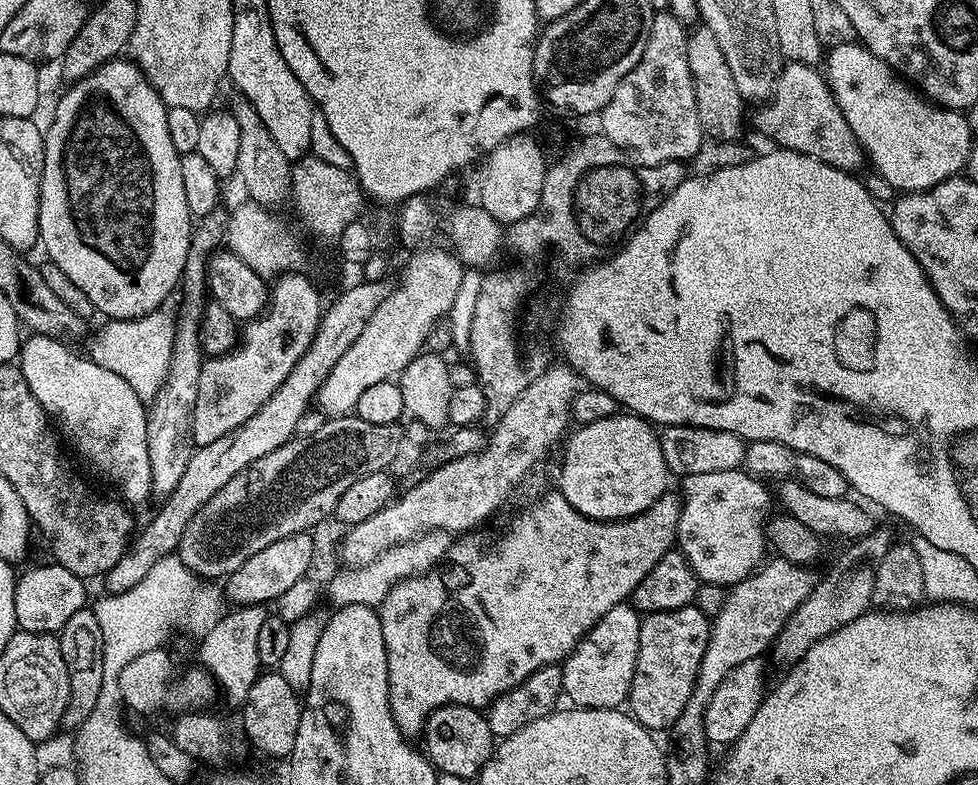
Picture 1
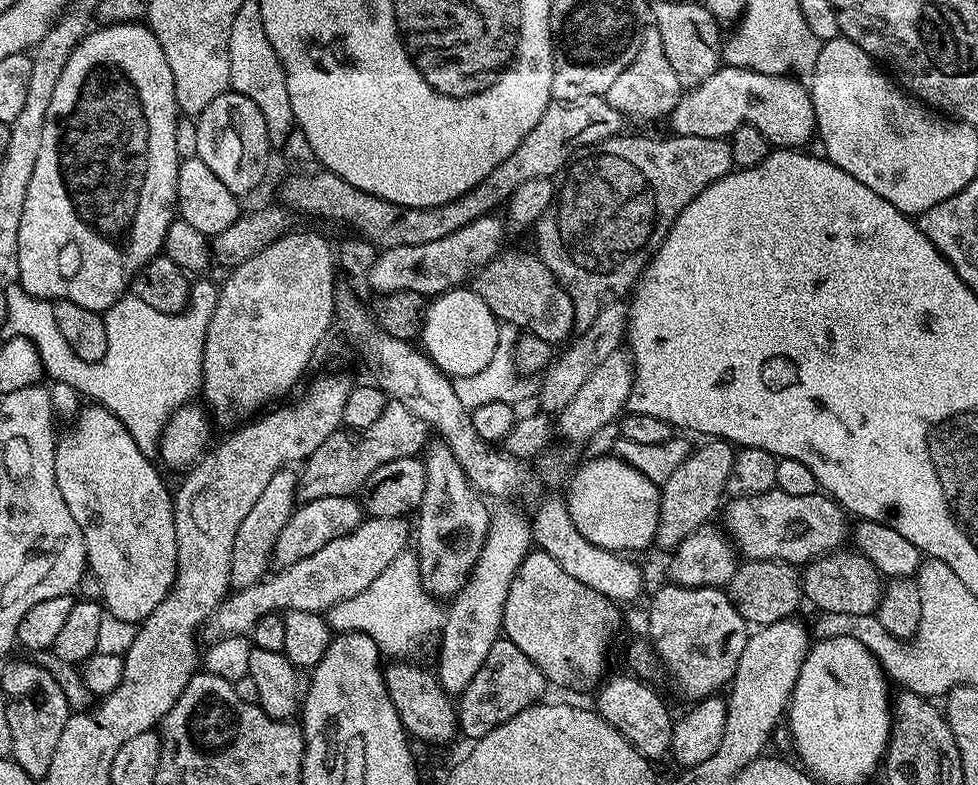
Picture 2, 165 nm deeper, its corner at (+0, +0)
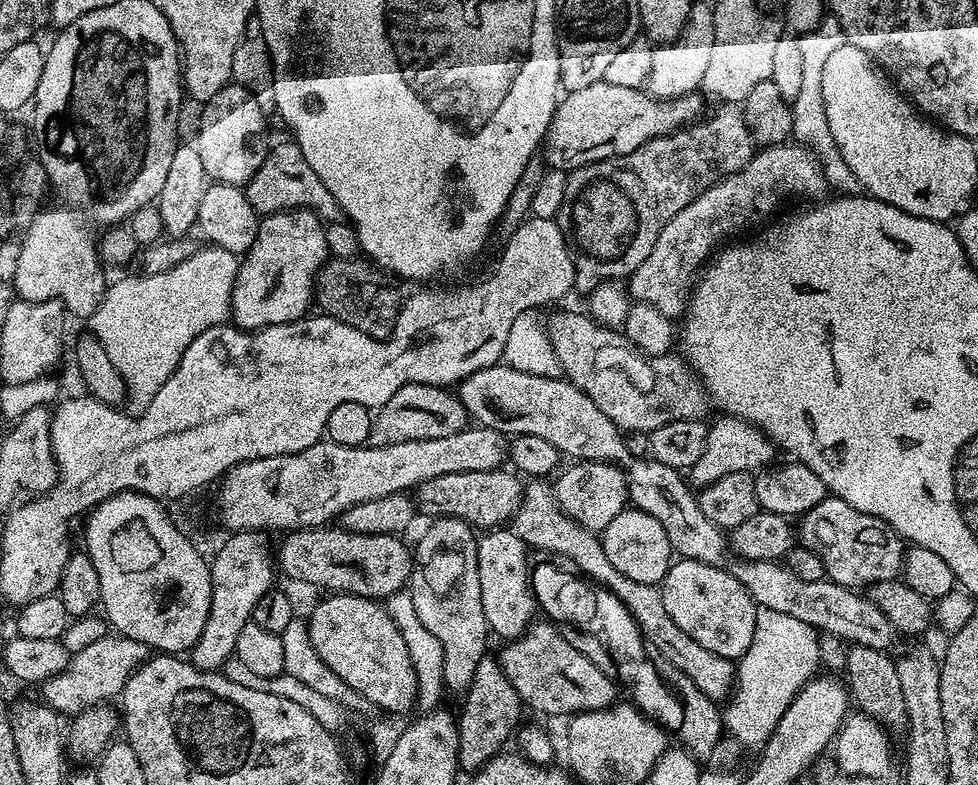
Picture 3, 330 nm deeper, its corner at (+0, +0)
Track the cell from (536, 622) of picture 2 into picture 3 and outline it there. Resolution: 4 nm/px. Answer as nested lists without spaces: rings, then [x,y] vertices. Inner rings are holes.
[[[500,526],[495,530],[488,530],[483,533],[484,537],[479,537],[476,545],[478,554],[478,582],[482,590],[482,610],[486,614],[486,622],[493,633],[504,638],[515,638],[524,635],[524,629],[533,623],[537,615],[536,598],[532,594],[532,585],[530,583],[530,563],[528,564],[528,555],[530,549],[517,538],[507,527]]]

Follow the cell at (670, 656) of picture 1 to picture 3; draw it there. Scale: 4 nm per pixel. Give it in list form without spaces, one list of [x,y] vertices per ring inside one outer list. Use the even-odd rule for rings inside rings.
[[[680,558],[671,565],[658,587],[662,606],[666,606],[670,618],[674,618],[698,646],[706,646],[706,650],[733,662],[746,654],[754,638],[758,605],[734,574],[706,562]]]

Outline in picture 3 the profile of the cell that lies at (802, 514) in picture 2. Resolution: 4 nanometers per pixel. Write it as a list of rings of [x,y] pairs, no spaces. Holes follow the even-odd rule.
[[[831,494],[799,517],[798,540],[803,547],[814,550],[814,554],[822,558],[827,579],[853,590],[895,580],[904,566],[905,541],[889,524],[882,522],[882,518],[854,510],[854,506]]]

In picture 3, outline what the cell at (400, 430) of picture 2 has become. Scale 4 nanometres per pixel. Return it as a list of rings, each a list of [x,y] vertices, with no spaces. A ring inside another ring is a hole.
[[[407,384],[375,413],[368,444],[397,444],[411,440],[442,438],[469,427],[470,417],[455,395],[447,387],[435,384]]]

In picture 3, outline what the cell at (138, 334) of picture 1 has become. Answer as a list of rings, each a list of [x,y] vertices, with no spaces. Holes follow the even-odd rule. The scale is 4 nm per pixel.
[[[200,246],[192,257],[178,263],[172,270],[148,275],[121,275],[124,284],[136,284],[136,300],[132,300],[132,292],[128,292],[128,300],[124,300],[124,296],[109,296],[105,292],[104,301],[101,303],[104,305],[102,346],[110,354],[110,362],[113,362],[124,379],[129,401],[132,400],[137,408],[143,408],[153,400],[153,395],[161,389],[170,374],[177,368],[182,354],[198,334],[229,319],[232,291],[239,269],[240,260],[237,253],[215,246]]]

